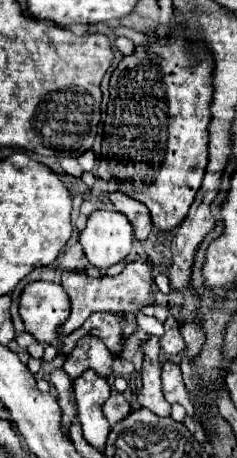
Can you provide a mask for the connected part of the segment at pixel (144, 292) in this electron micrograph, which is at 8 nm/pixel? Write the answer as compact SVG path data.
M129 262L125 270L117 276L103 276L103 278L91 278L85 272L65 272L63 274L63 288L71 298L71 314L67 322L59 328L59 338L69 336L77 328L83 326L83 322L93 312L131 312L131 306L147 306L153 304L151 296L151 266L149 262Z

